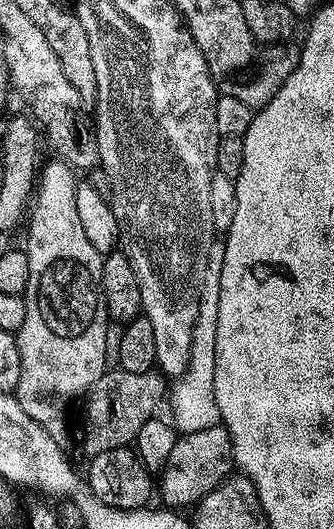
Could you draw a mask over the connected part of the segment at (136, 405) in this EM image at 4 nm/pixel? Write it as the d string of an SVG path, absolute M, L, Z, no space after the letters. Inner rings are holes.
M113 368L102 374L101 378L95 380L95 384L89 387L83 398L83 403L85 402L85 422L83 424L85 428L83 434L83 450L86 453L85 455L92 456L99 452L111 452L111 448L119 448L120 446L128 447L136 439L139 428L143 426L147 419L154 417L158 413L157 405L160 402L162 405L166 394L166 379L157 372L136 374L135 372L127 372L120 368Z

